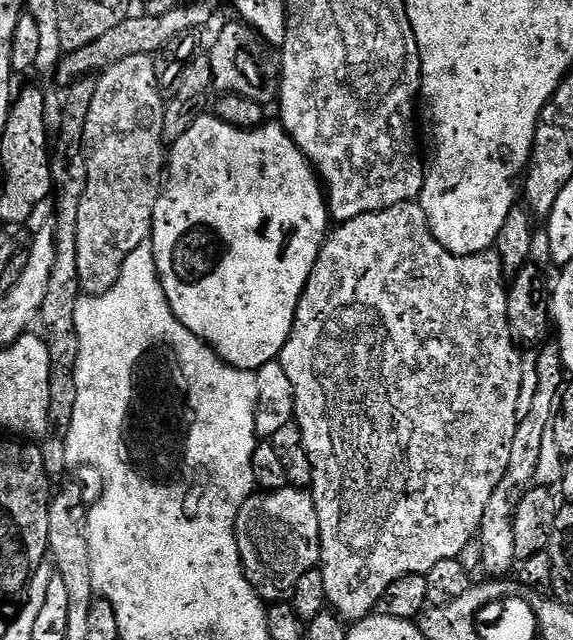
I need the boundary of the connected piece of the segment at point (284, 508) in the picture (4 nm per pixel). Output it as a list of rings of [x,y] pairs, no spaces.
[[[287,487],[277,489],[275,493],[259,492],[252,495],[244,503],[244,507],[240,507],[234,534],[238,540],[242,569],[246,572],[250,586],[267,603],[285,602],[304,573],[319,564],[322,555],[318,512],[314,506],[313,496],[304,489]]]

